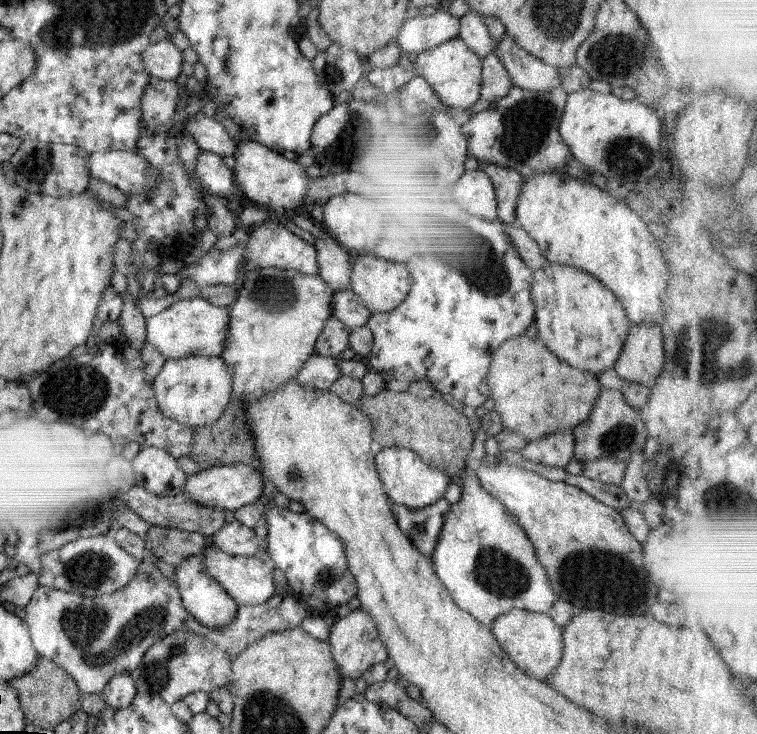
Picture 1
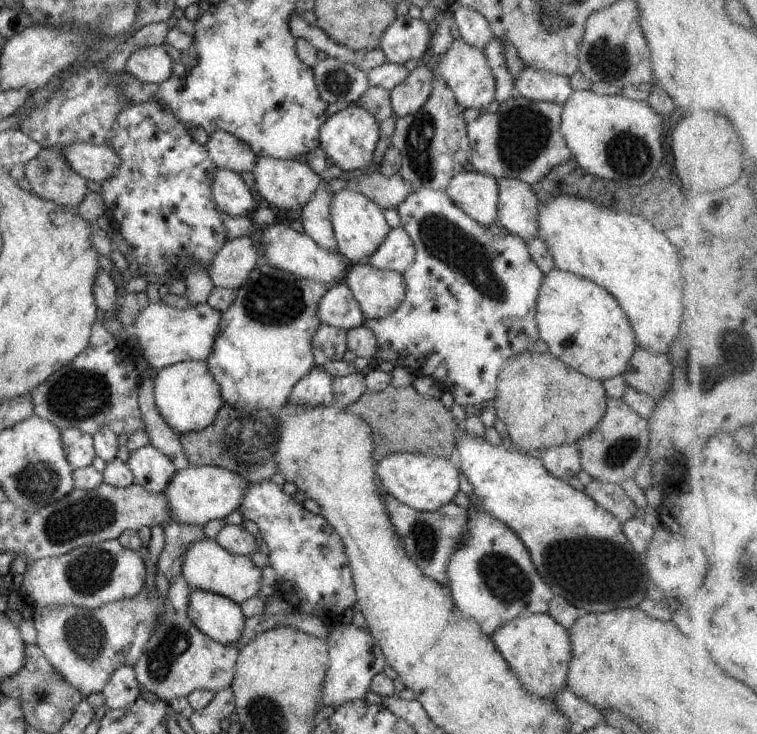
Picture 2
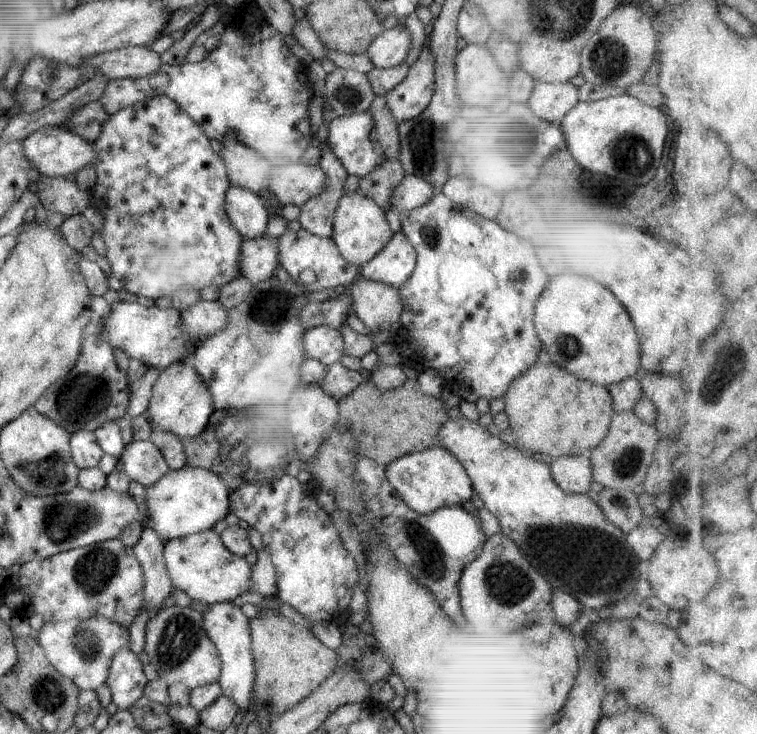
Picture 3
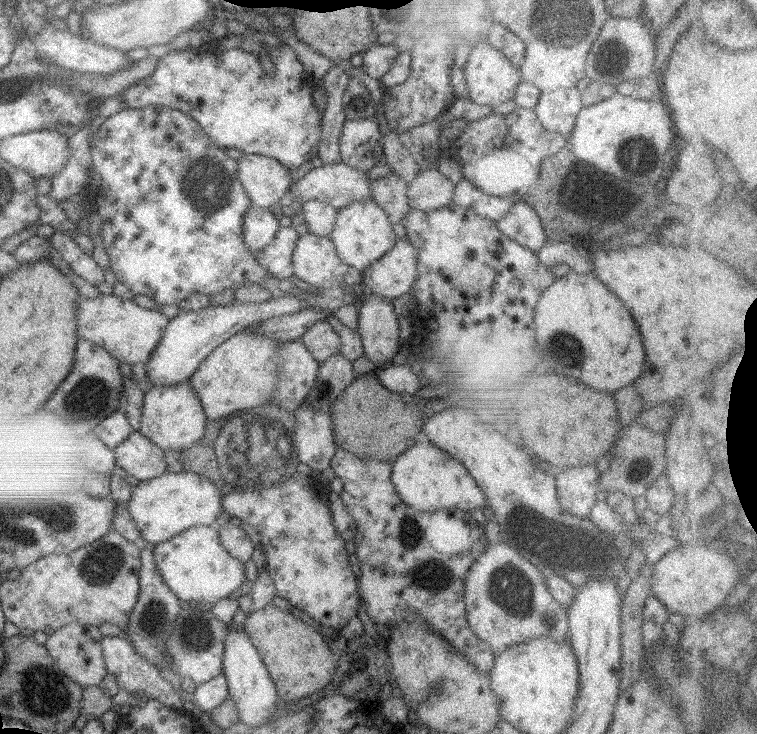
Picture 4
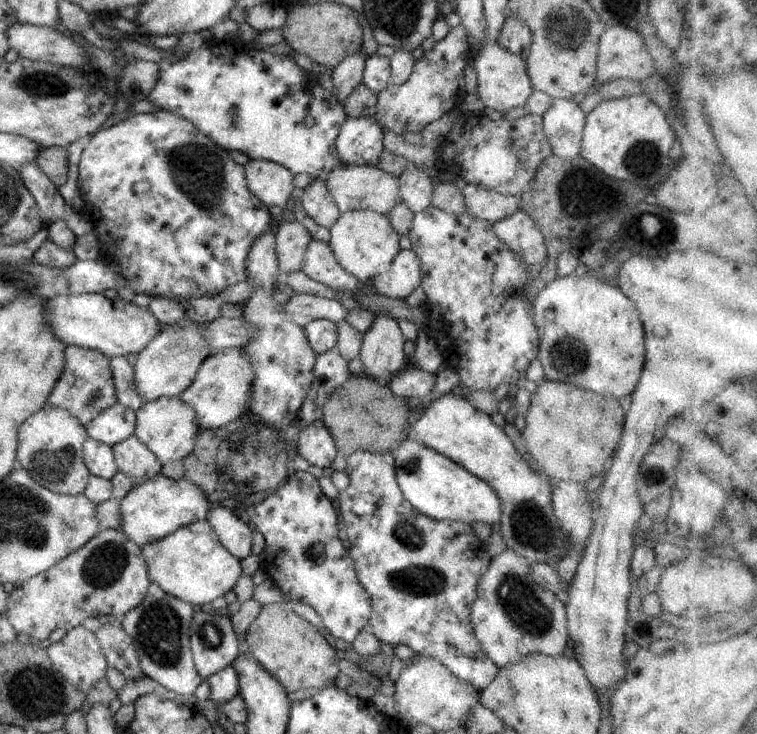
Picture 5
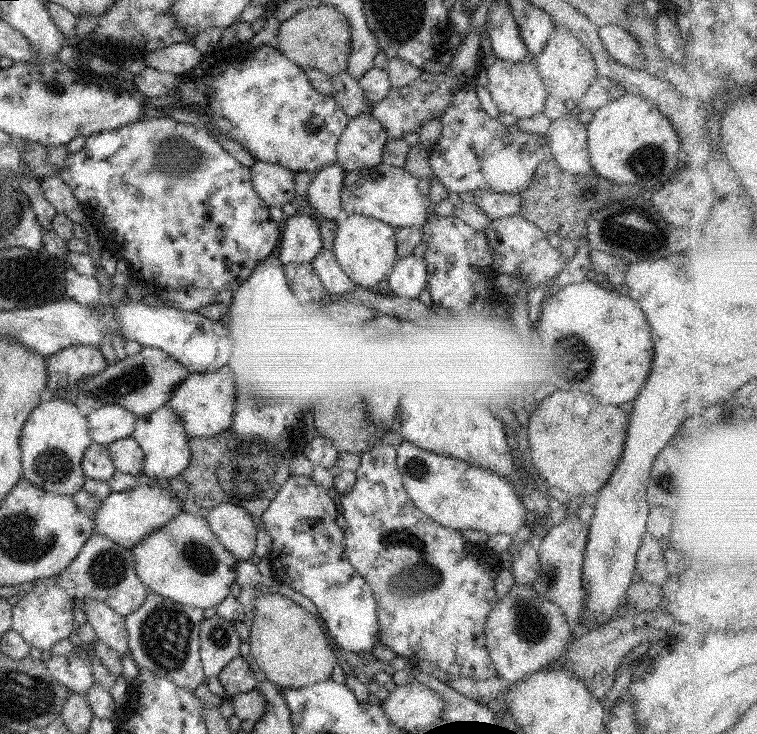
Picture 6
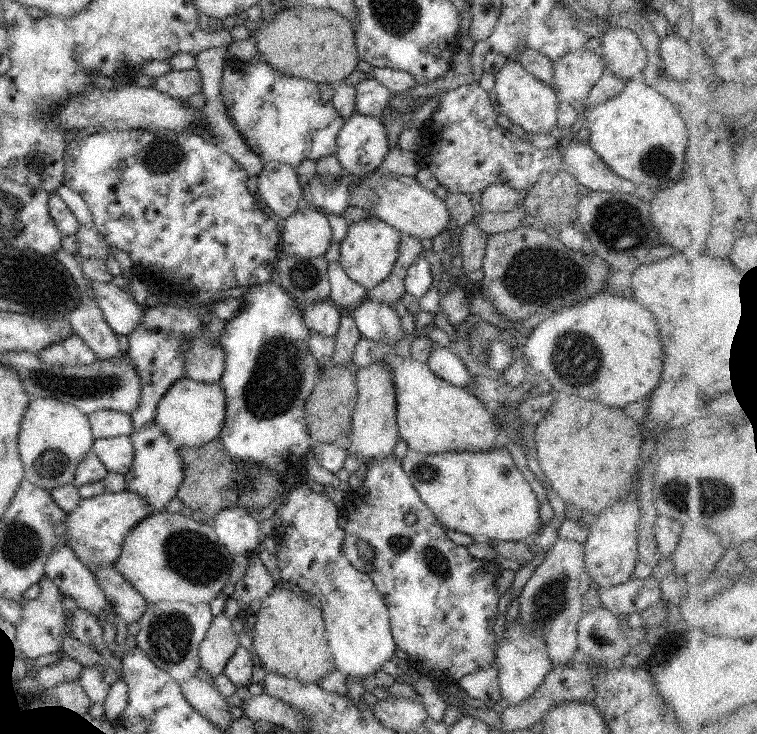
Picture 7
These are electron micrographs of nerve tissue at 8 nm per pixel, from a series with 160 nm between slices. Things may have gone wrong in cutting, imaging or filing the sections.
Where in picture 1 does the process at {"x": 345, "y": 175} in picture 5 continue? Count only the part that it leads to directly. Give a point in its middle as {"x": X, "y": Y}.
{"x": 265, "y": 178}

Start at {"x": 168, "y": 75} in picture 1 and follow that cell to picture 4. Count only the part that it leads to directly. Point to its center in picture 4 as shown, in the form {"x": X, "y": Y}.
{"x": 64, "y": 48}

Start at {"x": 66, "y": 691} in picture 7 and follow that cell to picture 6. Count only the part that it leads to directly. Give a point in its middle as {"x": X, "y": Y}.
{"x": 77, "y": 715}

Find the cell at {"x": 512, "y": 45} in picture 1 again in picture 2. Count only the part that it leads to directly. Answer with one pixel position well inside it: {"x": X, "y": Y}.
{"x": 538, "y": 86}

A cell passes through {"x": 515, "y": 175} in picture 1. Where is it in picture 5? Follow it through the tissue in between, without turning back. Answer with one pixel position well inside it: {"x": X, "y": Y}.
{"x": 522, "y": 234}

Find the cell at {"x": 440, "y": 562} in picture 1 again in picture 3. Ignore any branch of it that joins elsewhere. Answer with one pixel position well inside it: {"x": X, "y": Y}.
{"x": 501, "y": 592}

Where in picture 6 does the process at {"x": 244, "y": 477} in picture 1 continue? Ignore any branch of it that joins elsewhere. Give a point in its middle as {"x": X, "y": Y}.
{"x": 126, "y": 518}

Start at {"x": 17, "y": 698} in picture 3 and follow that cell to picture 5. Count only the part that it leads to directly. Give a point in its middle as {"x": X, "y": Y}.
{"x": 20, "y": 687}

